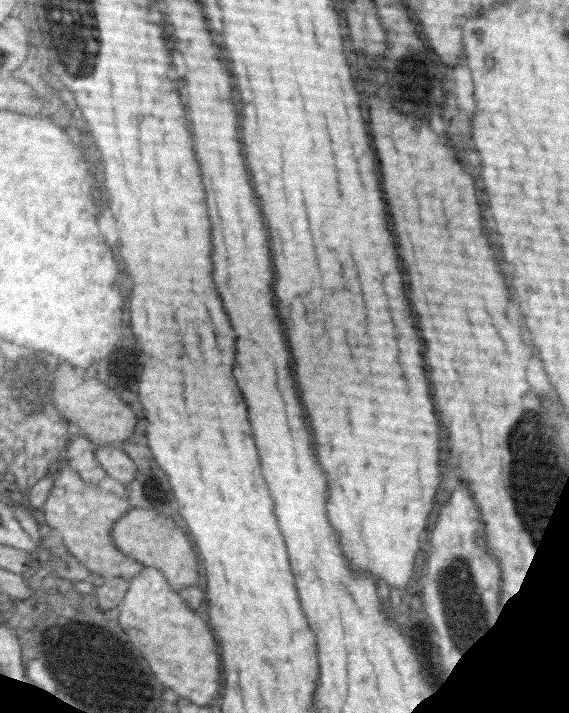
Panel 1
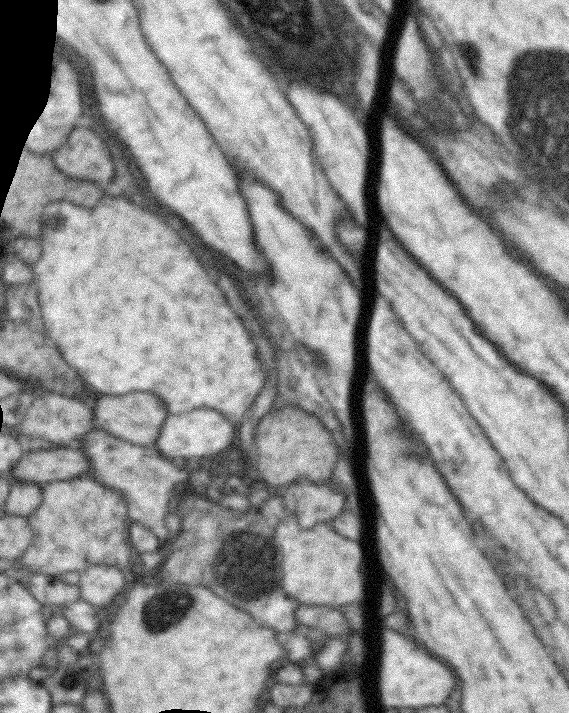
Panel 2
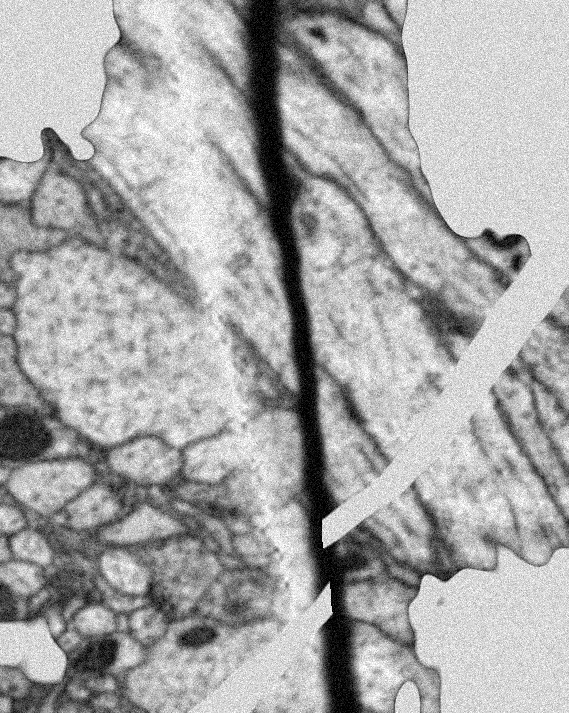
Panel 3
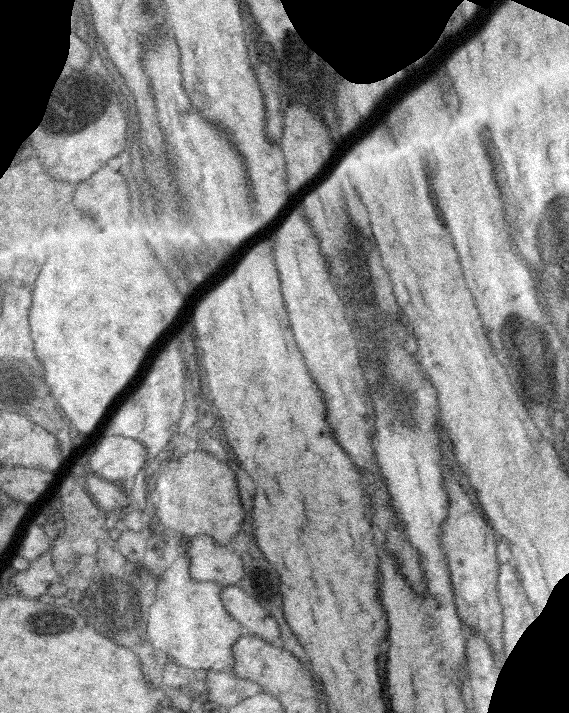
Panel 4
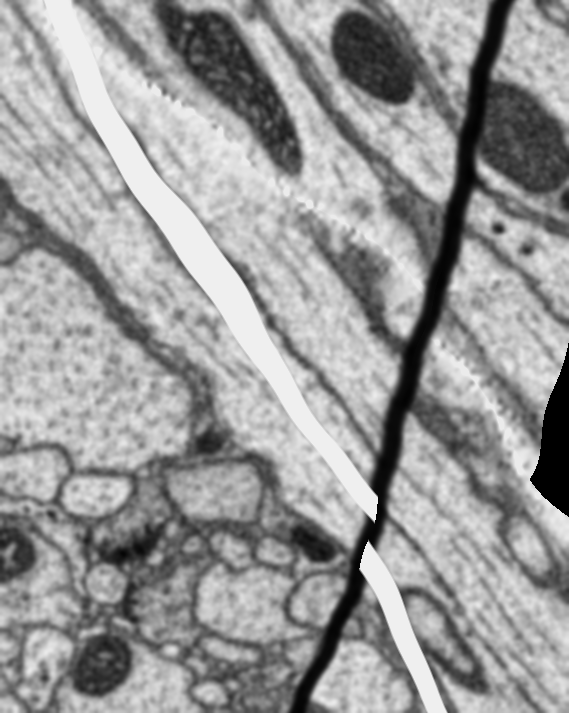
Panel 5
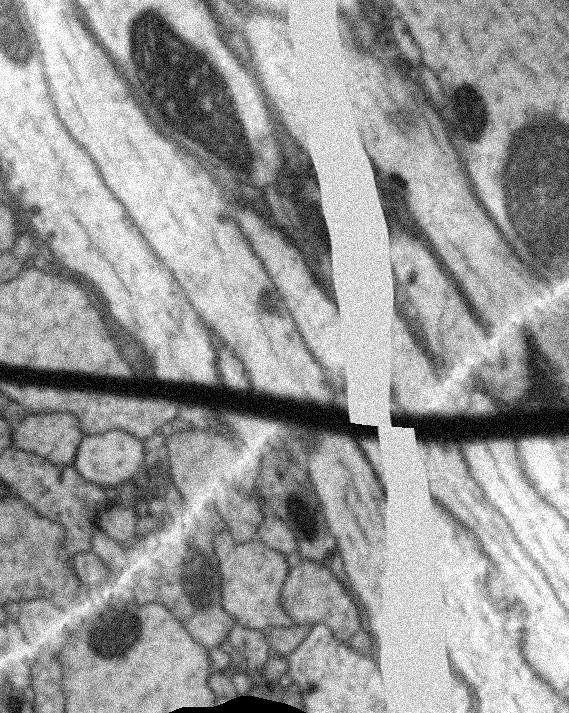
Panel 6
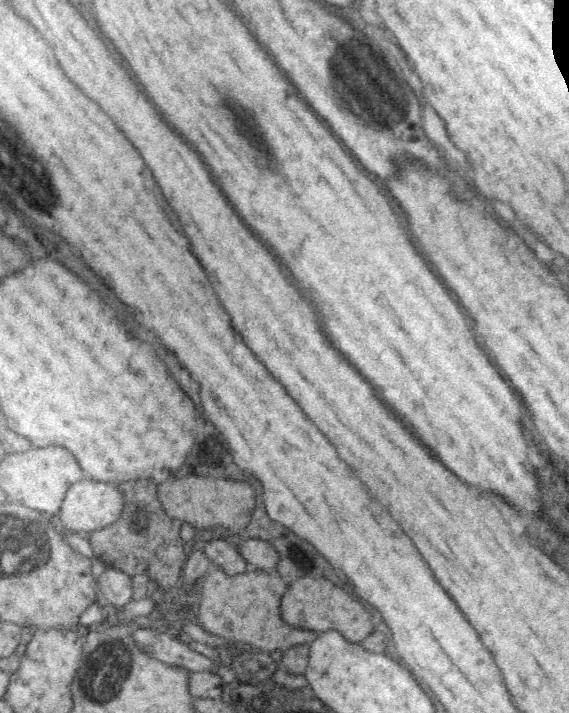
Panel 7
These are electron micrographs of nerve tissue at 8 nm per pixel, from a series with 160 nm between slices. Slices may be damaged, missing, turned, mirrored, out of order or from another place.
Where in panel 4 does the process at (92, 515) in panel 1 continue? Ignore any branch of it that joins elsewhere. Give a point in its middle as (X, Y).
(187, 623)

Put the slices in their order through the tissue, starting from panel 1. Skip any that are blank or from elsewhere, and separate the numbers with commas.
1, 7, 5, 6, 2, 4, 3

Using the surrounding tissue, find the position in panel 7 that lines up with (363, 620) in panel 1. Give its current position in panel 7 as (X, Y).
(529, 595)

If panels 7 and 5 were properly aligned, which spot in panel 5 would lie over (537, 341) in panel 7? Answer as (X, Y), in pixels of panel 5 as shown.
(500, 298)

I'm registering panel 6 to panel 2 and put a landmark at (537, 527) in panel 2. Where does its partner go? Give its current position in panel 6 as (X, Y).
(552, 522)

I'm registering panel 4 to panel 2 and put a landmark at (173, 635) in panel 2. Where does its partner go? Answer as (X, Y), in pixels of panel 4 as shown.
(26, 648)

